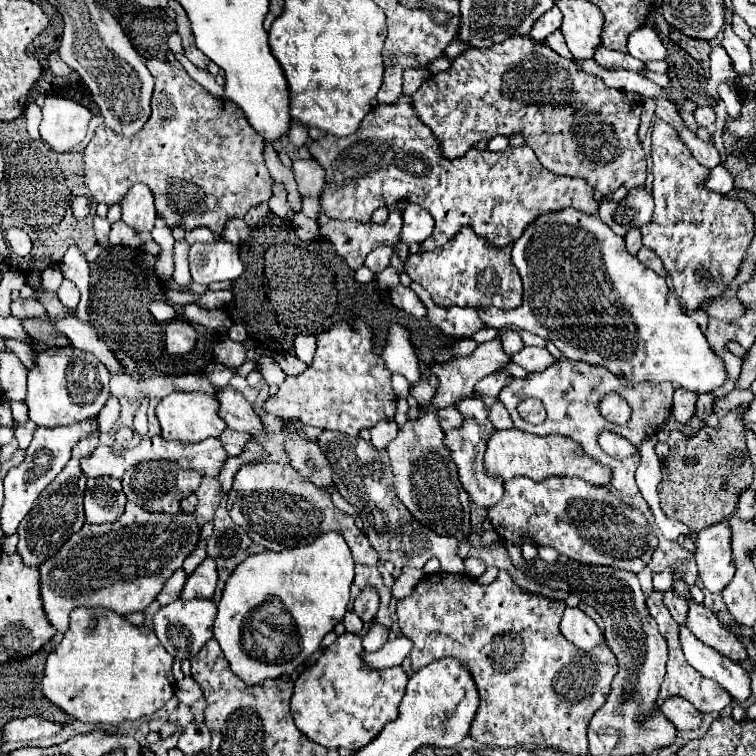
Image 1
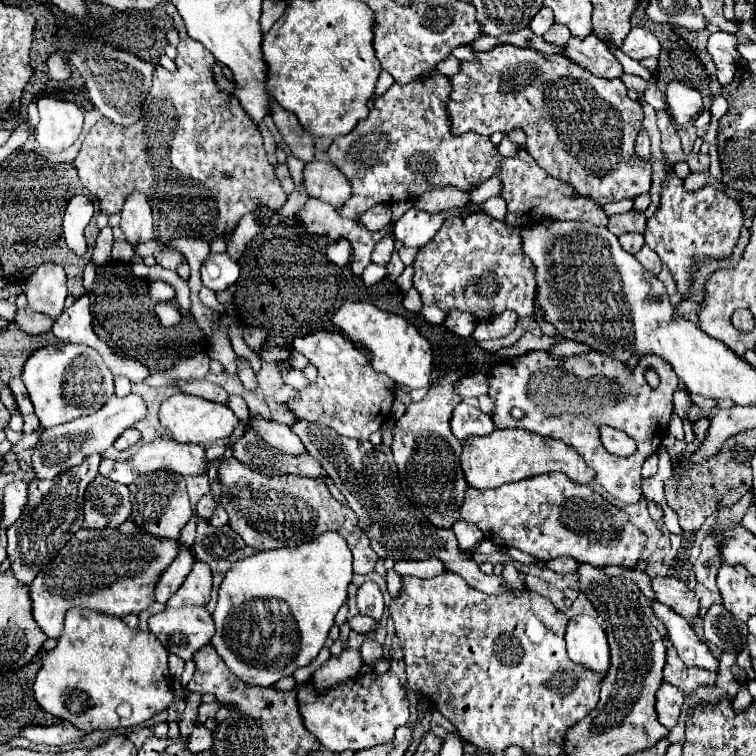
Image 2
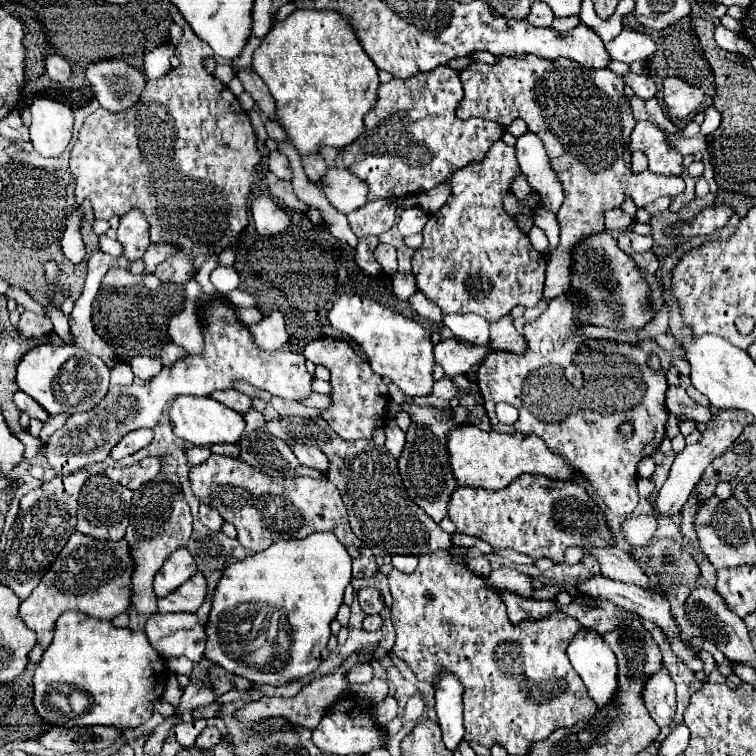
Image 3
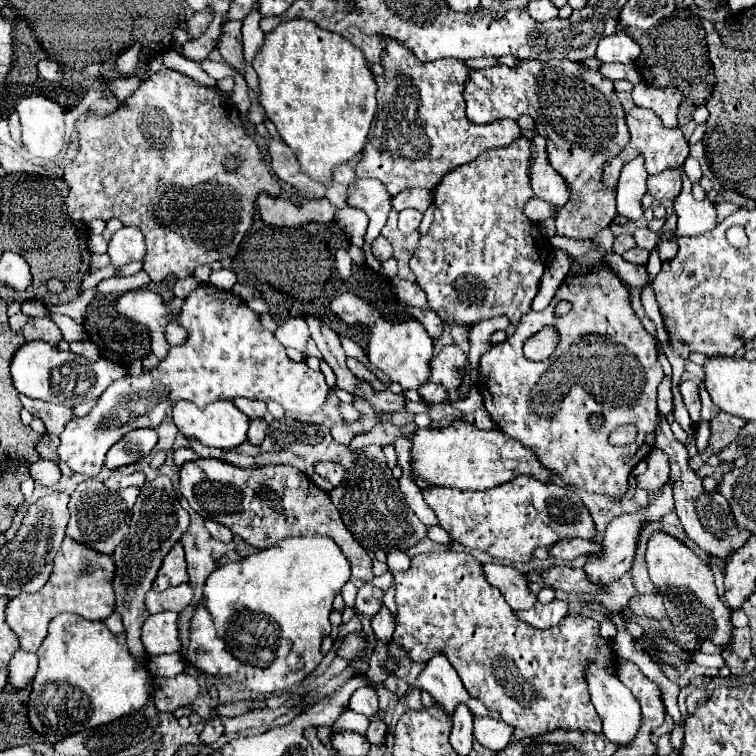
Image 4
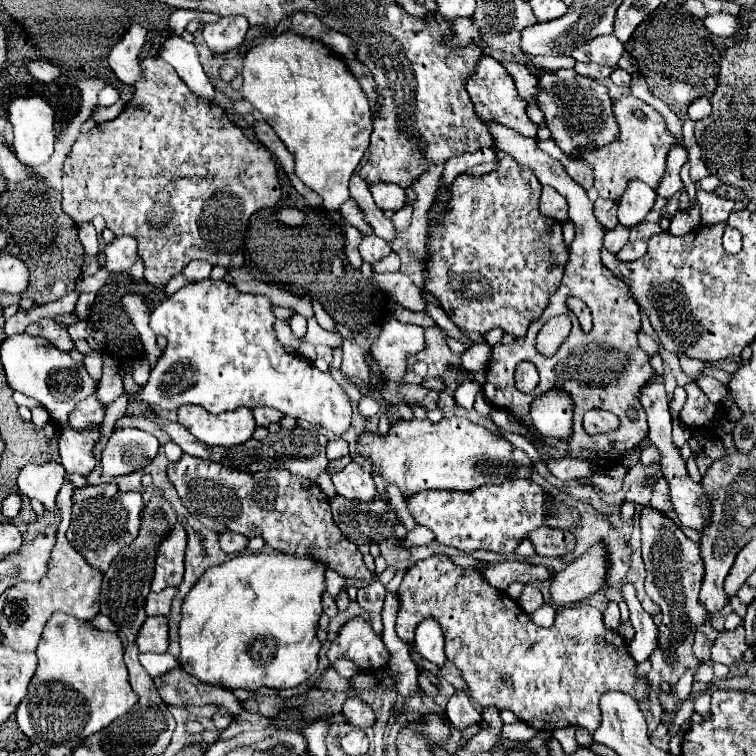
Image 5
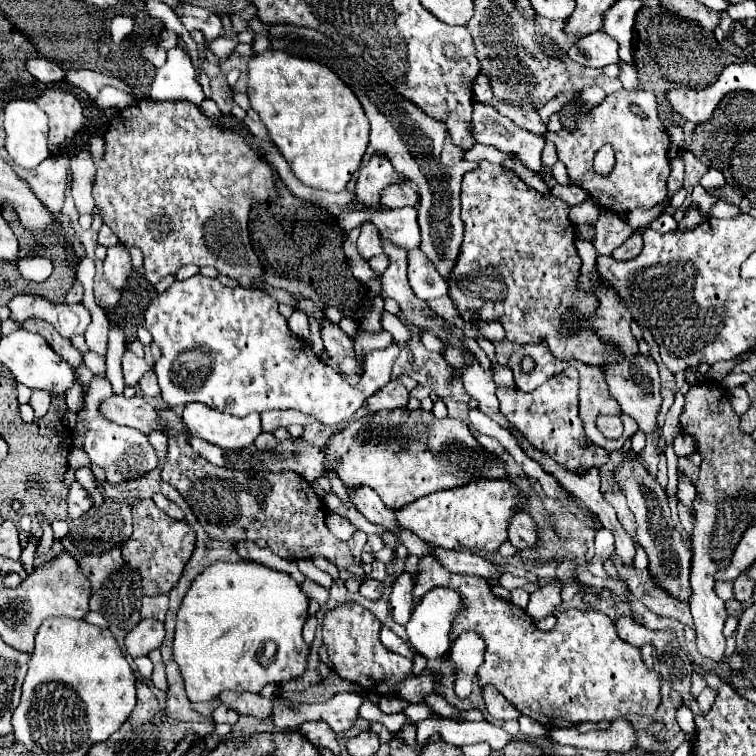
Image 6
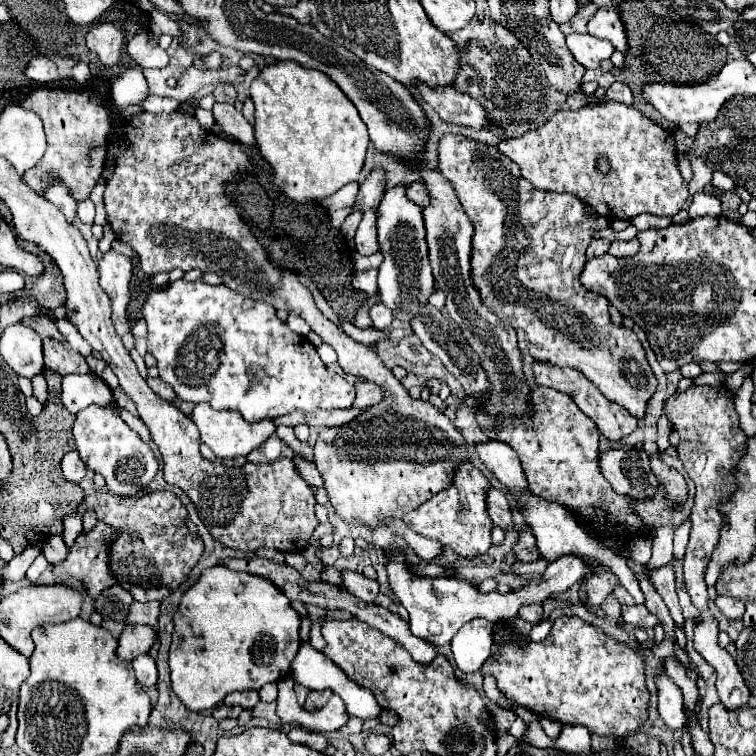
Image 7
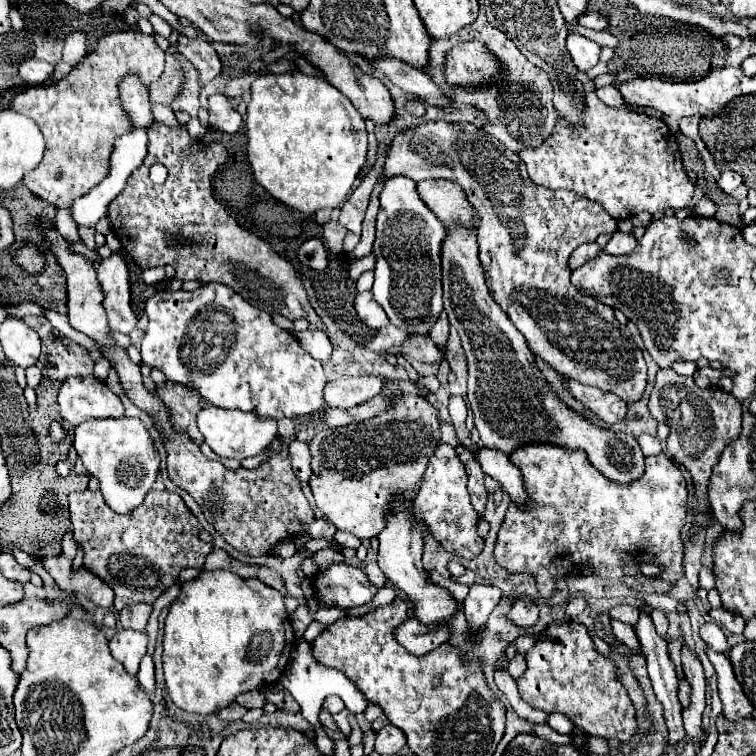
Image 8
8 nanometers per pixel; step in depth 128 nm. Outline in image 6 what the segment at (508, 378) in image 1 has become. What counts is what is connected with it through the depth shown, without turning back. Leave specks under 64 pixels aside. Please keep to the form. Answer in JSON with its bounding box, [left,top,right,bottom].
[368,380,410,410]

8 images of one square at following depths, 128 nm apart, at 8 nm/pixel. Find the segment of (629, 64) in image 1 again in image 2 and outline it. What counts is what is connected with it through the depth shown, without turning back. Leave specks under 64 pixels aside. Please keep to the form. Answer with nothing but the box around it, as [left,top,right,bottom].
[566,34,622,80]

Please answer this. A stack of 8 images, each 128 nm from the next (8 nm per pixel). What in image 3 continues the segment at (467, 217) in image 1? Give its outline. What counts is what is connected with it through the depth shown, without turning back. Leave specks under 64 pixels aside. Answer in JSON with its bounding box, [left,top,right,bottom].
[342,66,633,230]

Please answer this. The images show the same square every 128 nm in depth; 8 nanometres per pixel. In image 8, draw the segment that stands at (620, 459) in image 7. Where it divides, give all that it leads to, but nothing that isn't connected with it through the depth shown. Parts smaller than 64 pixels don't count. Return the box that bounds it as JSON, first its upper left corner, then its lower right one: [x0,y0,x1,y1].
[442,222,644,484]

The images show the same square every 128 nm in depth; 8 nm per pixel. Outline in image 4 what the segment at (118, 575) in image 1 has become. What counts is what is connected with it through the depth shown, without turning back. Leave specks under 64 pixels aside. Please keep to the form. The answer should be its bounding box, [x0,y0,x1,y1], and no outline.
[6,536,116,652]

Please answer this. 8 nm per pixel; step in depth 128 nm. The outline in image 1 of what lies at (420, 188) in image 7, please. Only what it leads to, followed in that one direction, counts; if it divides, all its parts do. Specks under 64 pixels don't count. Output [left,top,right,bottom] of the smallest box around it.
[292,160,326,198]

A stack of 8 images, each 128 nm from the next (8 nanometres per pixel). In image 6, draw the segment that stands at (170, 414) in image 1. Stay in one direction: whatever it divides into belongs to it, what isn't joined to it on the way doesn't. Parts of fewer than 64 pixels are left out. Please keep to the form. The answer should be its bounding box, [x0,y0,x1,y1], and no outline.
[182,404,262,448]

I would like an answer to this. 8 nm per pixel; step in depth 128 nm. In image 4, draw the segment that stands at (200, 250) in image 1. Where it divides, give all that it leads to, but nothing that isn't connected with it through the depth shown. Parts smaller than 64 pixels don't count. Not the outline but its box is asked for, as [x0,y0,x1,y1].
[210,268,236,290]

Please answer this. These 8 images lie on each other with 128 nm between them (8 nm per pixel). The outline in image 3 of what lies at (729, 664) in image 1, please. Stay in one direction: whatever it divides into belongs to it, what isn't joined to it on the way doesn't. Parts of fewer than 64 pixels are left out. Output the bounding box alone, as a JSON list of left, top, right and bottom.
[578,576,704,672]

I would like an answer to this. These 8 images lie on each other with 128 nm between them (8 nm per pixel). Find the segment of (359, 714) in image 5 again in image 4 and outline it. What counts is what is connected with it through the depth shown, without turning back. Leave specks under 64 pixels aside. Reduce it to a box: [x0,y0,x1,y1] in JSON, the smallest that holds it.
[350,686,388,744]

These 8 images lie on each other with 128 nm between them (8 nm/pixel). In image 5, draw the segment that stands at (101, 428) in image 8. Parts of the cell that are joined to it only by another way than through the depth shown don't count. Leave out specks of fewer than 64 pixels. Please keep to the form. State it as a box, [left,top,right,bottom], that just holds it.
[84,350,160,476]

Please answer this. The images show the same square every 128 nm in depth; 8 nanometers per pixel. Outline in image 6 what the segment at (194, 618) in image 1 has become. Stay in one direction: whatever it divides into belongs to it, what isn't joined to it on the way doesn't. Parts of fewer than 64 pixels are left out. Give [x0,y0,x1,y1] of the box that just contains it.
[124,618,164,658]

